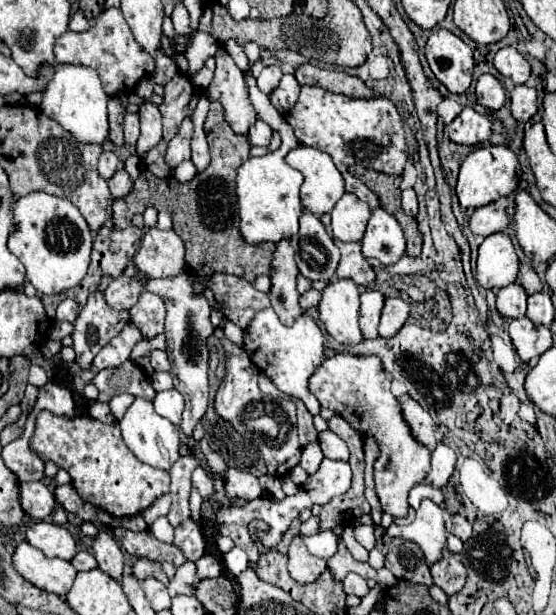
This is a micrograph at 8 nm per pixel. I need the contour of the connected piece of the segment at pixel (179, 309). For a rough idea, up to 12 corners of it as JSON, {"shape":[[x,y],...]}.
{"shape":[[187,273],[149,279],[167,303],[167,353],[181,431],[207,411],[209,303]]}

